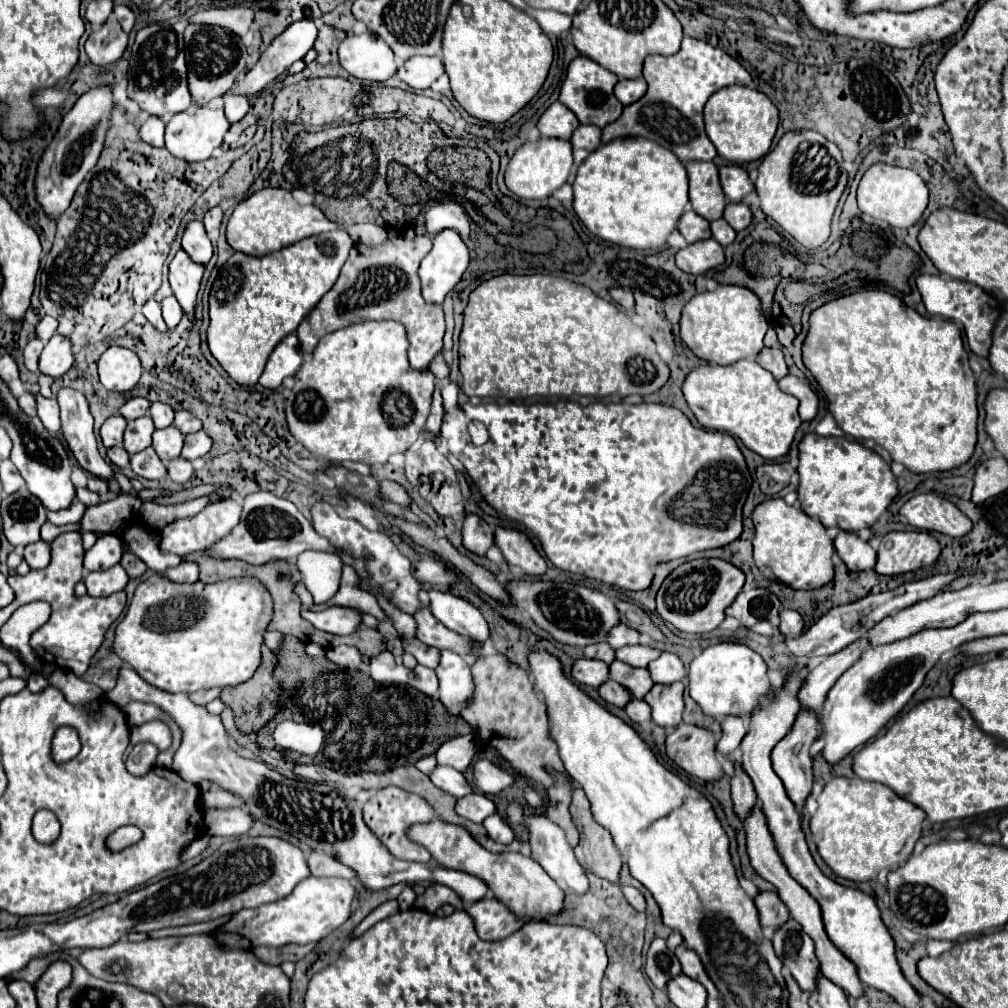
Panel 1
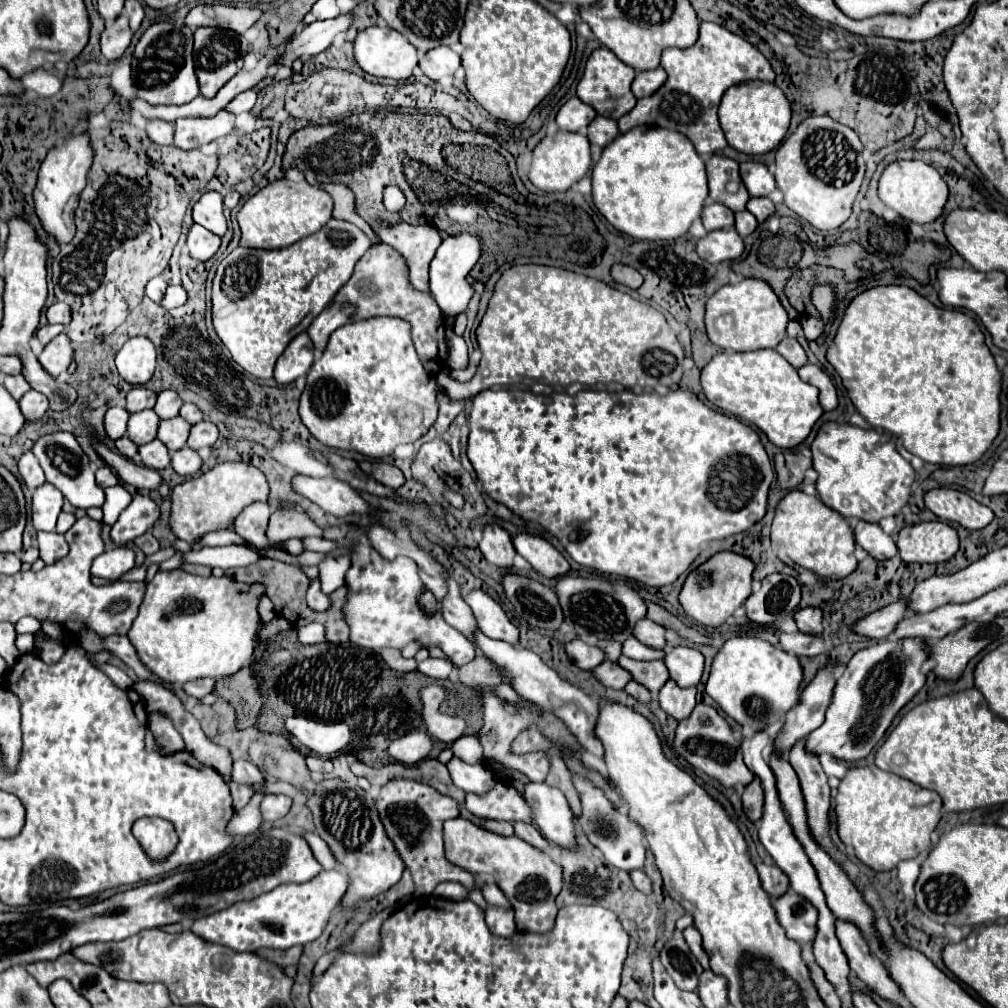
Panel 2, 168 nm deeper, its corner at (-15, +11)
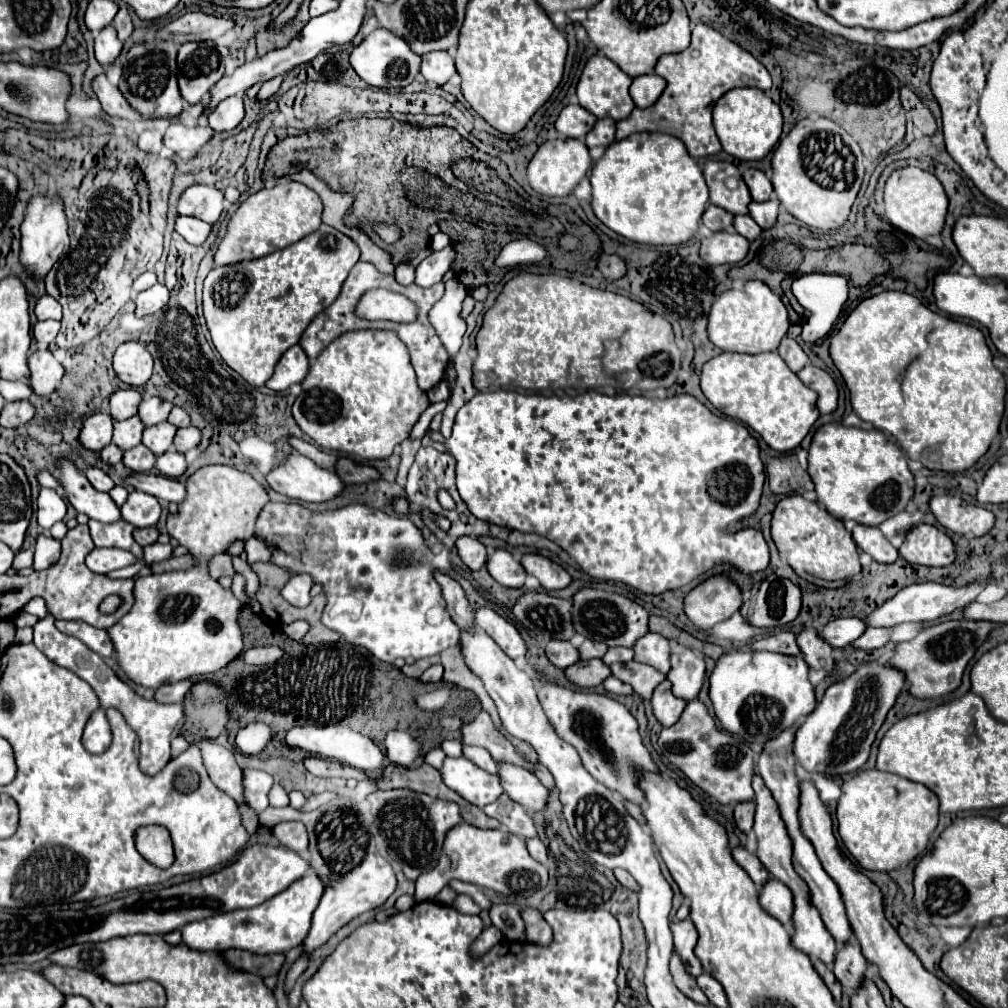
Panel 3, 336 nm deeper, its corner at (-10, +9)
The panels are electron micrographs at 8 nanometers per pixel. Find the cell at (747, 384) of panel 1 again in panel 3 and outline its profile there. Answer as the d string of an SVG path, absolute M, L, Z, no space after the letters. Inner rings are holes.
M722 353L702 367L700 387L718 411L752 427L774 451L780 453L798 447L820 417L816 391L806 387L798 375L792 373L778 353Z

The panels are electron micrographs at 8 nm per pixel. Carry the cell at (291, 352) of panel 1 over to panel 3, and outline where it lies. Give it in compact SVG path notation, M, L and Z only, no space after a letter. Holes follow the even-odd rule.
M294 345L282 355L266 387L272 391L284 391L294 383L300 383L306 377L306 373L308 373L308 357L300 345Z

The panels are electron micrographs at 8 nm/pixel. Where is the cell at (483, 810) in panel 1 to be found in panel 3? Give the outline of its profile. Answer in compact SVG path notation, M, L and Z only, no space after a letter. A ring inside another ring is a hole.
M502 793L494 803L486 805L482 809L488 817L494 817L500 821L500 825L506 827L506 831L522 837L522 839L530 839L536 837L536 829L532 823L532 817L528 815L528 811L514 803L506 793Z

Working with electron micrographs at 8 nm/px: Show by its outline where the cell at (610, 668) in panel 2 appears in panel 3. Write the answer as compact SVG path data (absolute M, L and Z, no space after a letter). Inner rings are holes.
M580 659L578 663L574 663L574 667L566 667L564 675L578 687L596 687L606 677L610 677L610 667L606 667L600 659Z

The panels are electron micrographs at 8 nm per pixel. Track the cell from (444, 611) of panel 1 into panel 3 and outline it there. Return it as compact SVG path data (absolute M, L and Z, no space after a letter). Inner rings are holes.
M482 607L474 613L474 619L476 625L484 629L510 659L518 659L526 655L526 643L520 637L518 629L510 625L506 619L502 619L496 611L492 611L490 607Z

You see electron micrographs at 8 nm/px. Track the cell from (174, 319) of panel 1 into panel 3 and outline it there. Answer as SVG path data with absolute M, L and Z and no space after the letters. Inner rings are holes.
M156 283L154 287L142 291L142 293L138 293L134 297L134 303L136 303L136 311L134 313L138 317L148 315L148 313L156 313L156 311L160 311L162 307L168 305L168 299L170 299L170 291L164 285Z

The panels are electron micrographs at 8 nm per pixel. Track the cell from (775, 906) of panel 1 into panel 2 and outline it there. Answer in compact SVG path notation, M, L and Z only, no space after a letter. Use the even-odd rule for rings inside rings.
M757 865L763 889L771 895L771 899L781 897L783 893L789 893L791 885L789 885L789 877L777 867L777 865Z

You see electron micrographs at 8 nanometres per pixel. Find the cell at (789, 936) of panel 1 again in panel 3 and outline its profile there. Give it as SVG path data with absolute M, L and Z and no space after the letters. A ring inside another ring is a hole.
M770 877L770 879L764 883L764 887L760 889L760 905L762 905L772 917L776 917L784 927L790 929L794 903L792 903L790 889L788 889L784 883L780 883L778 879Z

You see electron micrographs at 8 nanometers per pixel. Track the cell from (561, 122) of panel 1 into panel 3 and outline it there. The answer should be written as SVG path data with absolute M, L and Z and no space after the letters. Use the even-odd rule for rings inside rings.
M568 105L556 119L556 131L564 137L582 139L596 123L596 117L580 105Z

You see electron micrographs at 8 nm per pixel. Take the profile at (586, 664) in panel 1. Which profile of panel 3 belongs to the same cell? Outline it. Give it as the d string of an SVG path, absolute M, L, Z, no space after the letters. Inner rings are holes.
M550 639L546 643L546 657L552 665L566 669L568 665L574 665L580 657L578 657L578 649L572 647L570 641L560 641L560 639Z

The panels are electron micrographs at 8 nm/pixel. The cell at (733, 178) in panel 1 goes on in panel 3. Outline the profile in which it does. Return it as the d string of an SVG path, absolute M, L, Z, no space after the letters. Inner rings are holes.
M746 169L742 177L744 177L754 201L768 201L770 199L772 183L760 169Z

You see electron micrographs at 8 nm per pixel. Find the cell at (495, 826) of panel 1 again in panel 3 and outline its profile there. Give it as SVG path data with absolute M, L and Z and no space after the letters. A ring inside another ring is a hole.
M528 839L526 845L528 845L530 855L532 855L536 861L540 861L540 863L546 865L546 861L548 861L548 849L546 849L546 845L544 845L540 839Z

